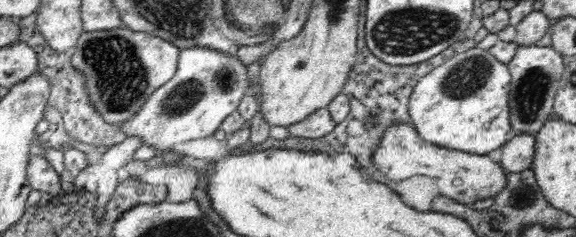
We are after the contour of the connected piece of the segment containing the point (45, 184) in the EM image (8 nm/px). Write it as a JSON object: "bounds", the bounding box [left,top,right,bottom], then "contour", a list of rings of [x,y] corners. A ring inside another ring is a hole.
{"bounds":[27,155,62,196],"contour":[[[41,155],[30,157],[27,167],[28,184],[37,191],[46,191],[52,196],[61,195],[62,185],[59,174],[51,167],[51,164]]]}

